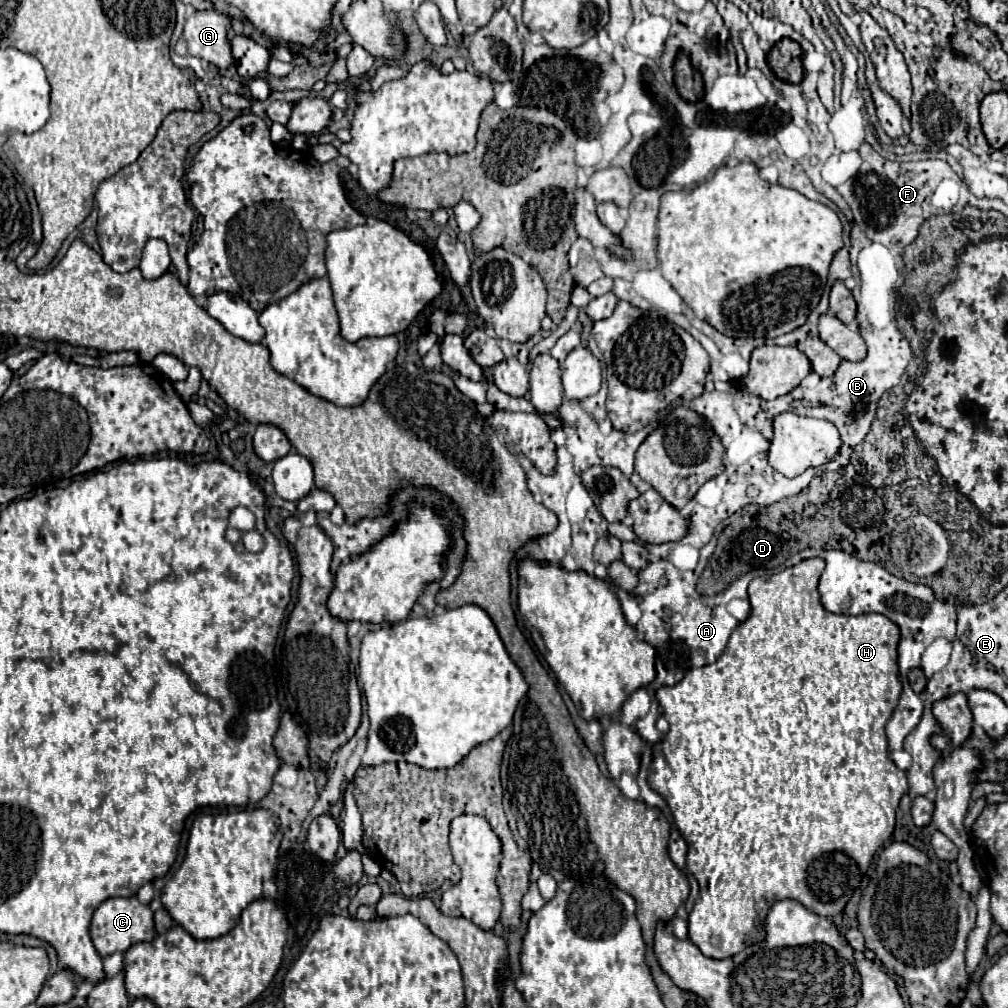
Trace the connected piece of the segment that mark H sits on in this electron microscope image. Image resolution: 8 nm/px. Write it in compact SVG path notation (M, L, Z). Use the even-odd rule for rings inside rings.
M814 557L814 559L800 561L798 565L794 565L794 567L790 567L790 569L784 569L782 573L776 573L776 575L770 575L770 577L756 577L756 579L748 585L748 595L750 595L752 613L750 613L750 617L748 617L746 621L742 621L742 623L734 629L734 633L732 633L732 637L730 637L730 641L728 641L728 647L726 647L726 651L720 655L720 659L718 659L716 663L712 663L712 665L706 665L706 667L700 667L700 669L690 669L690 673L686 673L680 683L672 685L672 687L662 687L662 689L656 691L656 699L658 699L660 707L662 707L662 711L664 711L664 717L666 717L668 723L670 723L670 731L666 733L664 741L654 747L654 759L652 759L650 769L648 769L648 785L650 785L656 793L660 793L660 795L666 799L666 803L670 805L670 811L672 811L672 815L674 815L674 823L676 823L680 835L684 837L684 841L686 841L686 845L688 845L686 867L688 867L688 871L690 871L690 873L698 879L698 883L700 883L700 895L698 895L698 899L696 899L696 903L694 903L694 909L692 909L692 913L690 913L690 917L688 917L688 935L690 935L690 941L692 941L706 957L712 957L712 959L728 959L728 957L740 953L750 939L762 941L764 935L766 935L764 929L762 929L762 927L764 927L764 919L766 919L766 913L770 911L770 907L772 907L774 901L794 899L794 901L800 901L808 911L812 911L812 913L816 913L816 915L822 915L822 917L836 917L836 915L840 915L840 913L844 911L846 903L850 901L854 889L860 885L864 873L868 871L874 853L878 851L878 847L880 847L886 839L890 839L890 835L892 835L892 831L895 829L895 815L896 809L898 809L898 803L900 803L900 797L908 791L906 773L900 771L900 769L894 765L894 761L890 759L888 741L886 741L886 733L884 733L884 727L886 727L886 723L888 723L888 719L890 719L894 707L898 705L898 697L900 697L900 691L902 691L900 673L898 673L898 655L896 655L896 647L898 647L898 641L900 641L900 629L898 629L898 625L892 623L888 617L876 615L876 613L852 617L852 615L834 615L834 613L826 611L826 609L822 607L822 603L820 603L820 597L818 597L818 581L820 581L822 571L824 571L824 559ZM712 937L718 937L718 939L720 939L720 945L718 945L718 947L714 947L714 945L710 943Z

